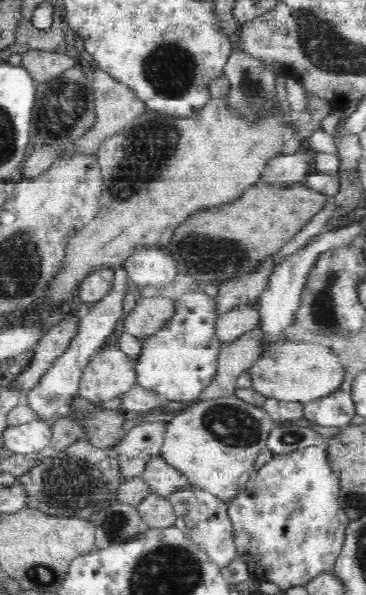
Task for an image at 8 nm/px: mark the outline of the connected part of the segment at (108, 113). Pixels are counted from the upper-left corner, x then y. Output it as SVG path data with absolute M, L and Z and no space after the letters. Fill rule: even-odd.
M101 69L92 72L92 88L96 120L93 128L74 142L73 152L85 156L97 156L102 142L111 135L119 134L131 121L143 115L146 105L134 94L134 91L121 80L115 79Z

